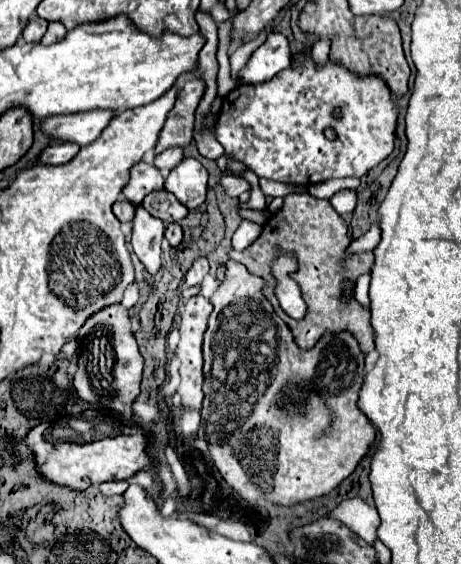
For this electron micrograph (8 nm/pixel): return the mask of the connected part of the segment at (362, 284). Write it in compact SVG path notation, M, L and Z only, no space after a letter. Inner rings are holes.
M367 272L367 274L361 274L361 276L357 278L357 288L355 288L355 300L357 300L363 308L367 308L367 310L369 310L369 278L371 278L369 272Z

